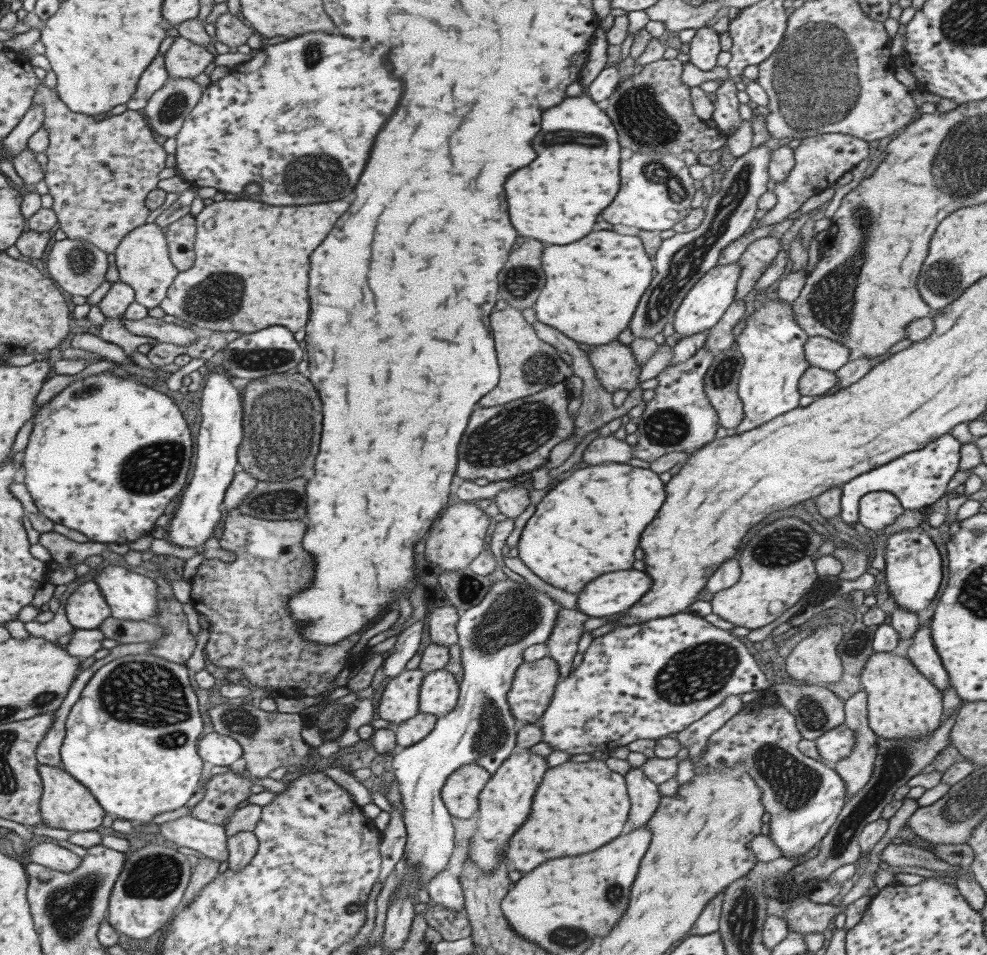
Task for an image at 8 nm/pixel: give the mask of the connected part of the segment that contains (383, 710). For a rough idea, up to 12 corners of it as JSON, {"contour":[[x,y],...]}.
{"contour":[[418,667],[388,681],[377,714],[390,725],[418,713]]}

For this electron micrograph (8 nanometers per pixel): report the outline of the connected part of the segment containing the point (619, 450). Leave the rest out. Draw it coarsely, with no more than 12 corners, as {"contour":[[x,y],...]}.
{"contour":[[611,434],[591,440],[581,461],[623,464],[629,444]]}

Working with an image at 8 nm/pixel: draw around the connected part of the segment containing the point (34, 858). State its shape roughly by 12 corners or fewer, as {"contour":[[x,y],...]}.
{"contour":[[55,842],[27,849],[29,863],[69,872],[80,857]]}

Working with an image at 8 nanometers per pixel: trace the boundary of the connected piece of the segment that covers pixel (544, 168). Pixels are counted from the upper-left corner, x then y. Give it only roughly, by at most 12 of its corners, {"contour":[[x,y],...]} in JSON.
{"contour":[[588,97],[541,116],[537,158],[503,184],[519,236],[569,244],[619,188]]}

